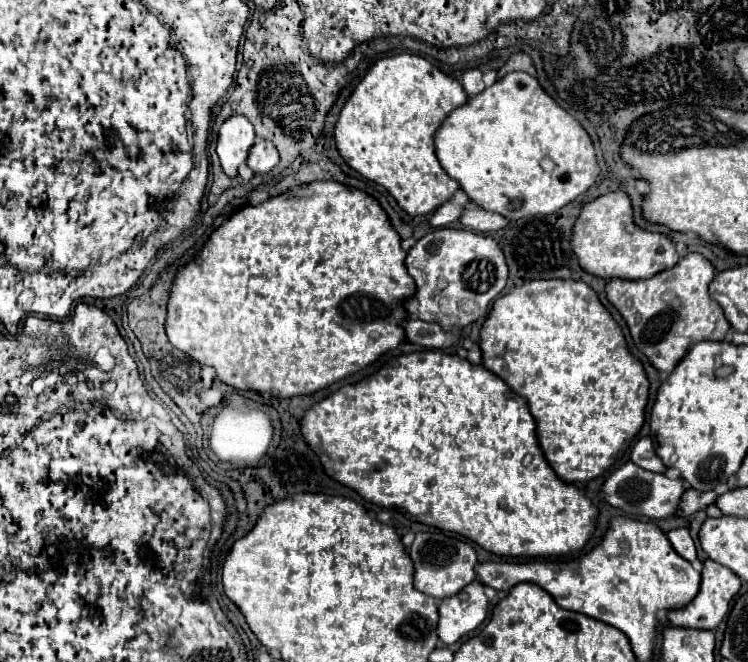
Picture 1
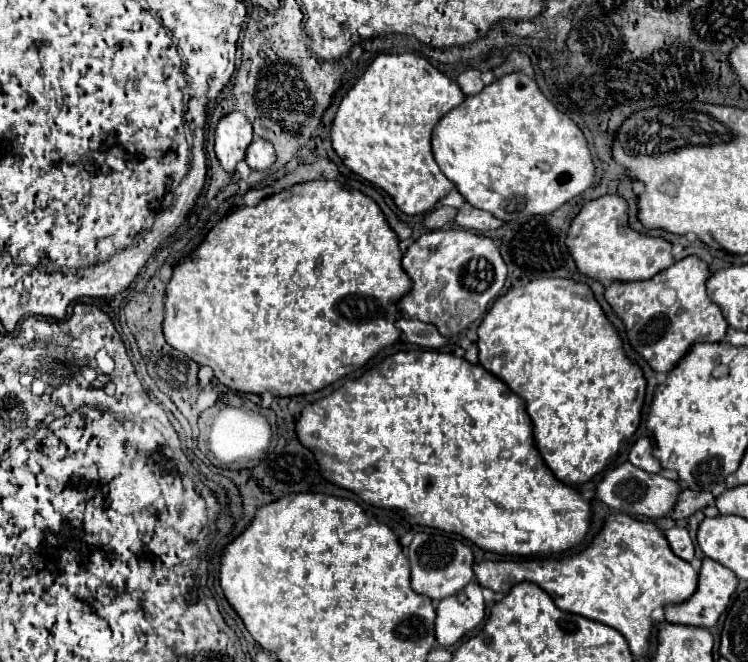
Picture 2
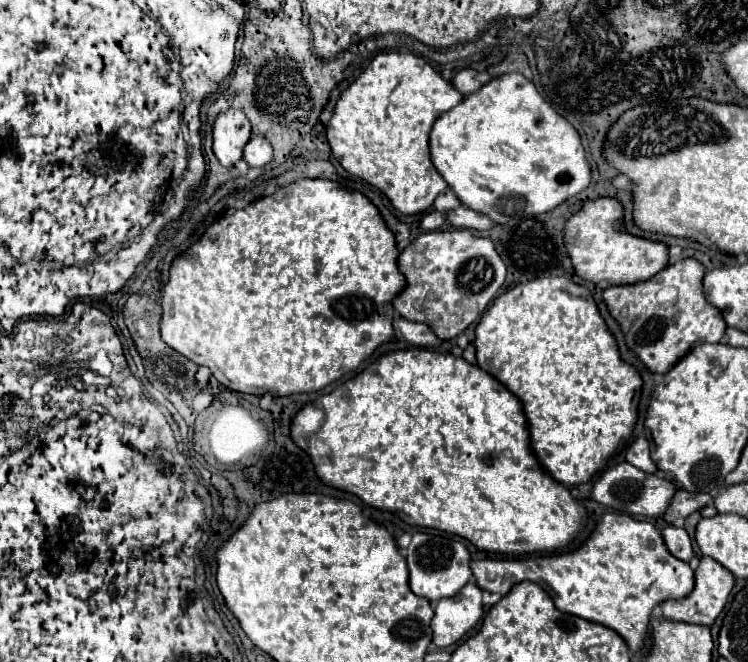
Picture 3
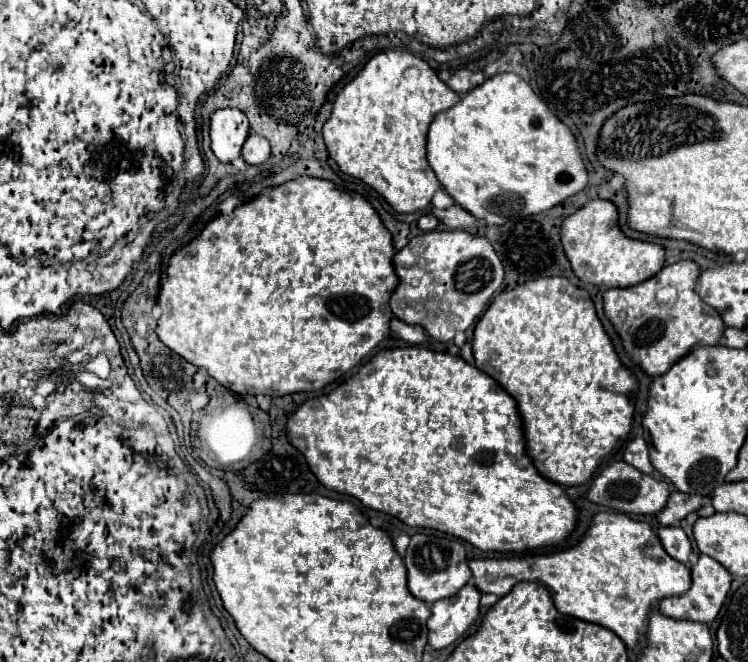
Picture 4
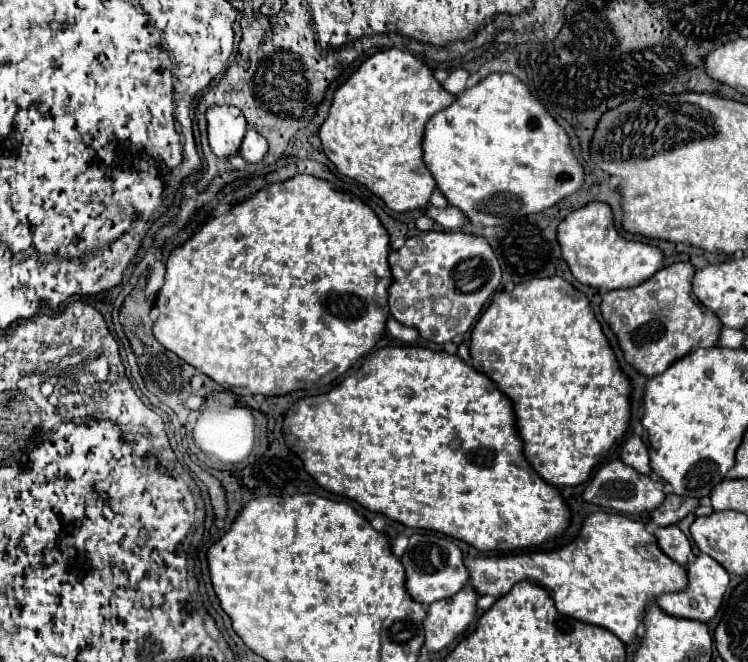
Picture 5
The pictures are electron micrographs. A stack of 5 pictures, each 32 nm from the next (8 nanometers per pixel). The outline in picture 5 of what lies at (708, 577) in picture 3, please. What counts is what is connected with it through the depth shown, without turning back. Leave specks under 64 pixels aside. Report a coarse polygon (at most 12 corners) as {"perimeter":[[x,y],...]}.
{"perimeter":[[708,554],[688,564],[688,588],[664,594],[660,610],[710,622],[730,574]]}

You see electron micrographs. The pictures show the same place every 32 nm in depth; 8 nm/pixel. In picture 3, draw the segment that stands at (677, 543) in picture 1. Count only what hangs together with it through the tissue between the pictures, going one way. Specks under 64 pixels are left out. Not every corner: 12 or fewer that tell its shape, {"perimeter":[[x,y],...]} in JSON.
{"perimeter":[[668,526],[662,538],[668,550],[690,562],[692,540],[684,528]]}

